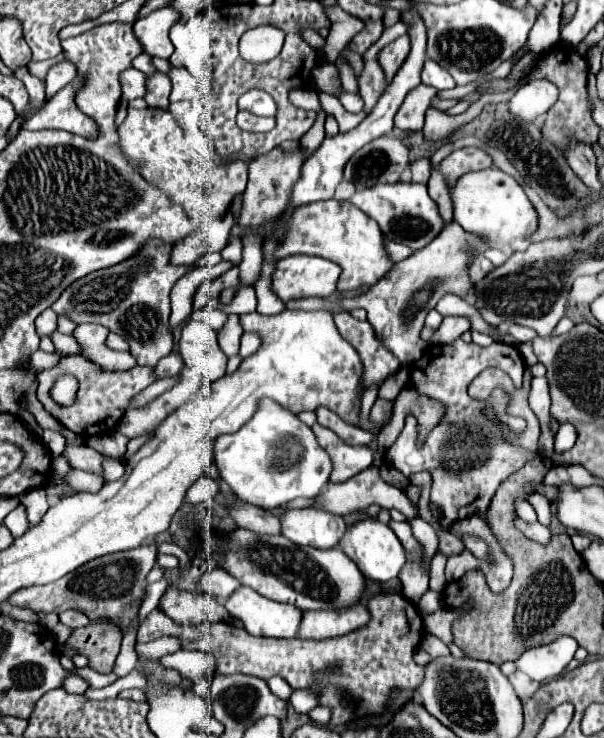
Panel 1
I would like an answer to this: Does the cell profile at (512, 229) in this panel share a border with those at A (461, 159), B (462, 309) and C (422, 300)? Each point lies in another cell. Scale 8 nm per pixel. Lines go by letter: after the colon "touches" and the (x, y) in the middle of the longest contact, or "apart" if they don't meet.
A: touches (469, 171)
B: apart
C: touches (471, 232)

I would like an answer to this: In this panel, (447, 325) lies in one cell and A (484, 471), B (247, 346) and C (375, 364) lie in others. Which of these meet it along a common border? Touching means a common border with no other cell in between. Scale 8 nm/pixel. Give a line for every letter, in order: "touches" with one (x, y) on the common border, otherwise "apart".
A: touches (444, 343)
B: apart
C: apart

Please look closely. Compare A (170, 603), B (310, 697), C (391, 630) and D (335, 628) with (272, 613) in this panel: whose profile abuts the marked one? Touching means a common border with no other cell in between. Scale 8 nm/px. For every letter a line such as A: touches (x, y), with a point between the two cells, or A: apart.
A: touches (227, 610)
B: apart
C: touches (266, 636)
D: touches (299, 623)

